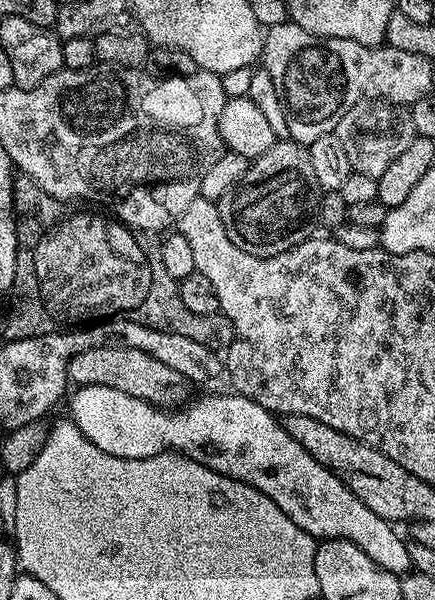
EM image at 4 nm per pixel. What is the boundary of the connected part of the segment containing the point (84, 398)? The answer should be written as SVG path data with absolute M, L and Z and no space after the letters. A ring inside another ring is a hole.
M87 386L86 388L77 388L74 391L73 401L69 404L68 415L71 417L75 427L85 435L91 443L99 446L99 450L103 450L107 454L111 454L115 458L151 458L155 454L163 454L164 452L181 452L187 458L191 458L195 462L199 462L203 466L207 466L211 470L215 470L224 476L230 476L232 480L238 480L244 484L250 484L255 490L262 492L267 498L271 498L271 502L275 502L279 506L279 510L283 510L283 514L287 514L287 518L291 518L291 522L295 522L295 526L299 526L307 535L320 538L321 540L346 540L355 546L359 546L359 550L363 550L363 554L367 554L367 558L371 558L371 562L375 562L379 566L383 566L383 570L391 570L398 574L404 574L410 571L409 562L409 544L396 532L394 525L390 521L379 518L375 514L375 510L367 510L367 506L363 506L363 502L359 502L359 498L355 498L355 494L351 494L351 490L342 480L335 474L331 474L331 470L327 470L319 462L315 462L315 458L311 458L311 454L307 454L307 450L303 450L303 446L299 446L299 442L295 442L295 438L291 438L291 434L287 434L284 423L279 422L278 417L274 413L268 412L263 406L259 406L253 400L249 400L245 396L236 394L228 394L229 396L201 396L192 401L188 407L181 406L176 410L168 408L156 408L153 404L148 404L146 400L139 398L131 398L131 394L123 394L123 390L111 390L111 386Z

